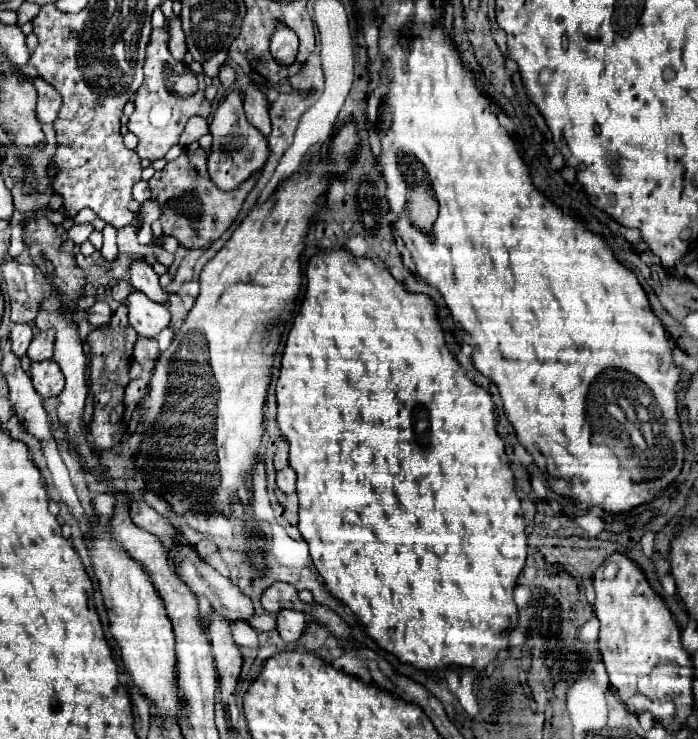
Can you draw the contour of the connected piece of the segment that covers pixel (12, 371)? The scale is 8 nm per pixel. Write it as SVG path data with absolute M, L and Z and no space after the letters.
M8 351L2 359L2 375L8 381L10 399L14 403L14 413L18 421L26 427L28 433L32 433L40 441L52 441L54 431L42 407L42 399L34 391L30 375L22 369L20 361L12 355L12 351Z

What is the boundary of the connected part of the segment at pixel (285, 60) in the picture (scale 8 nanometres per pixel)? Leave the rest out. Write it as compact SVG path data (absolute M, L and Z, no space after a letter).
M278 23L270 37L270 53L282 65L294 63L298 55L298 35L284 23Z

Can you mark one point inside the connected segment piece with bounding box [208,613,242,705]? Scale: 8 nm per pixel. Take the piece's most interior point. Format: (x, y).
(228, 660)

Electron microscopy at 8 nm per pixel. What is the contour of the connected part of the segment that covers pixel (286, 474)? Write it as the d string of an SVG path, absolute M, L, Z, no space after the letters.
M286 467L284 471L278 471L276 473L276 485L286 495L294 493L296 491L296 473L290 467Z

